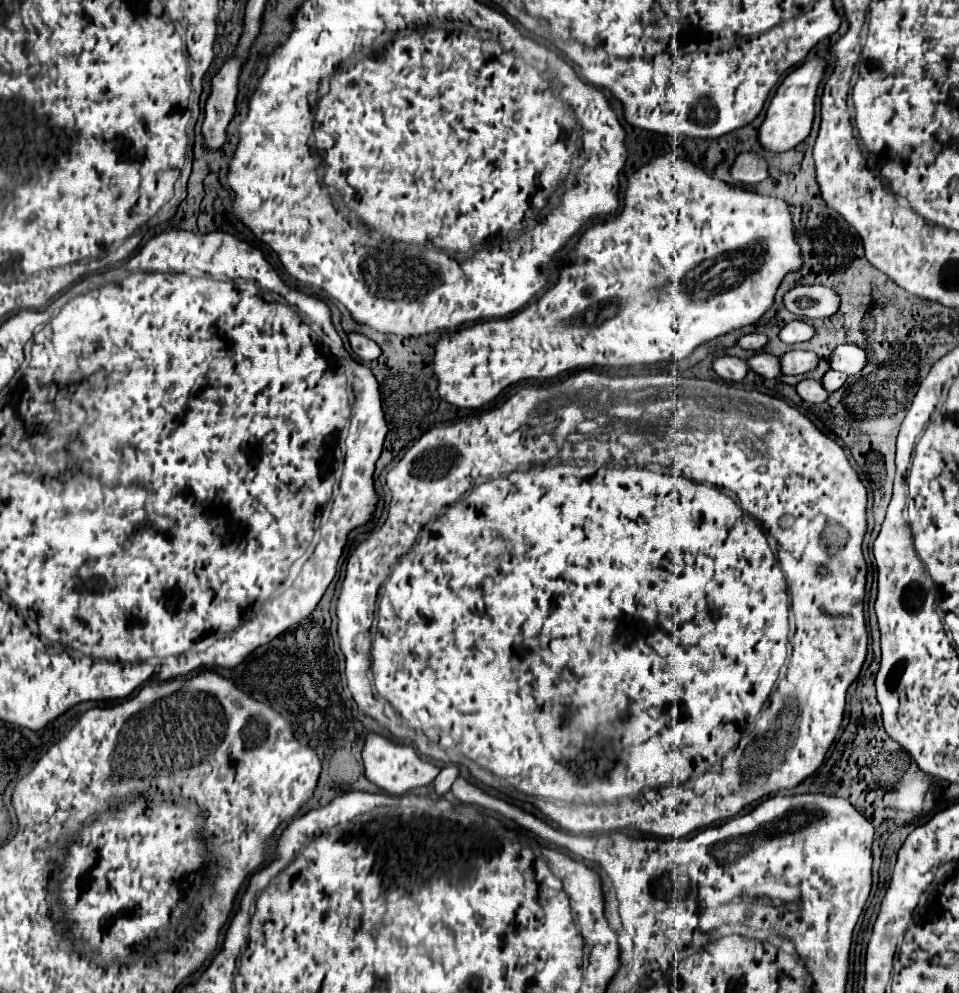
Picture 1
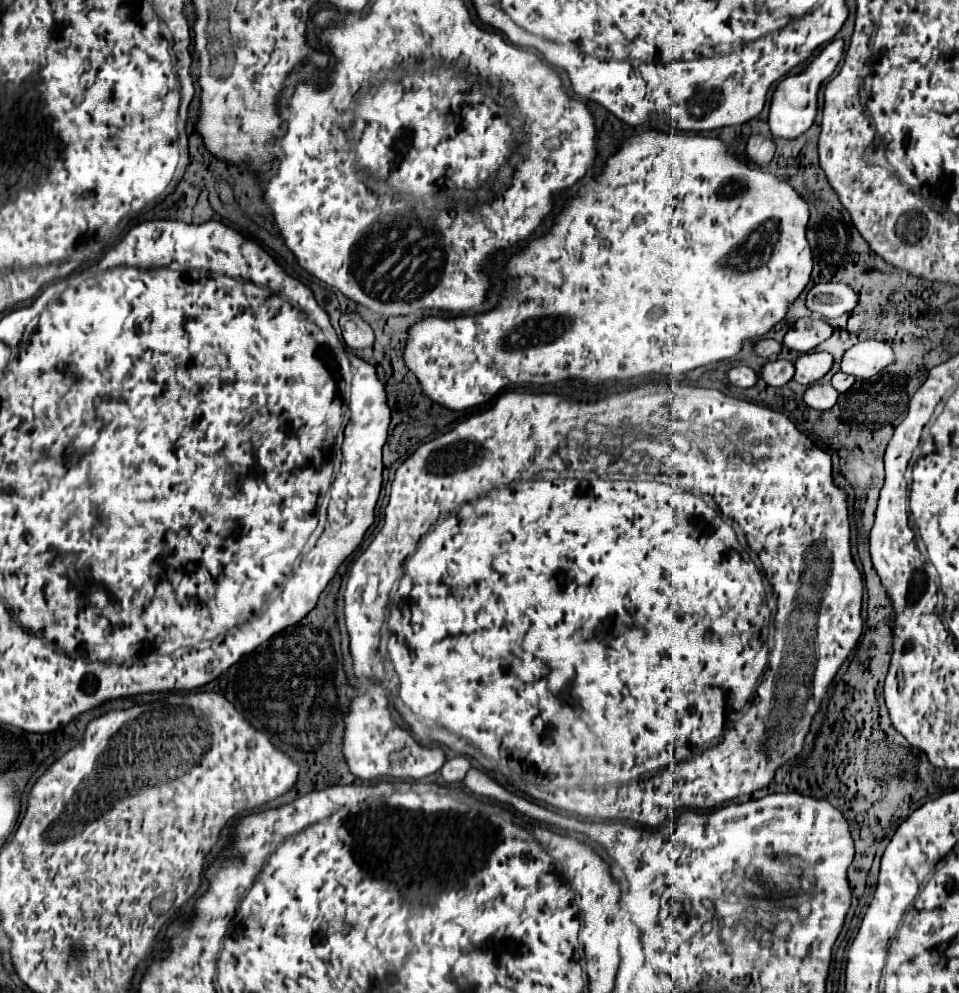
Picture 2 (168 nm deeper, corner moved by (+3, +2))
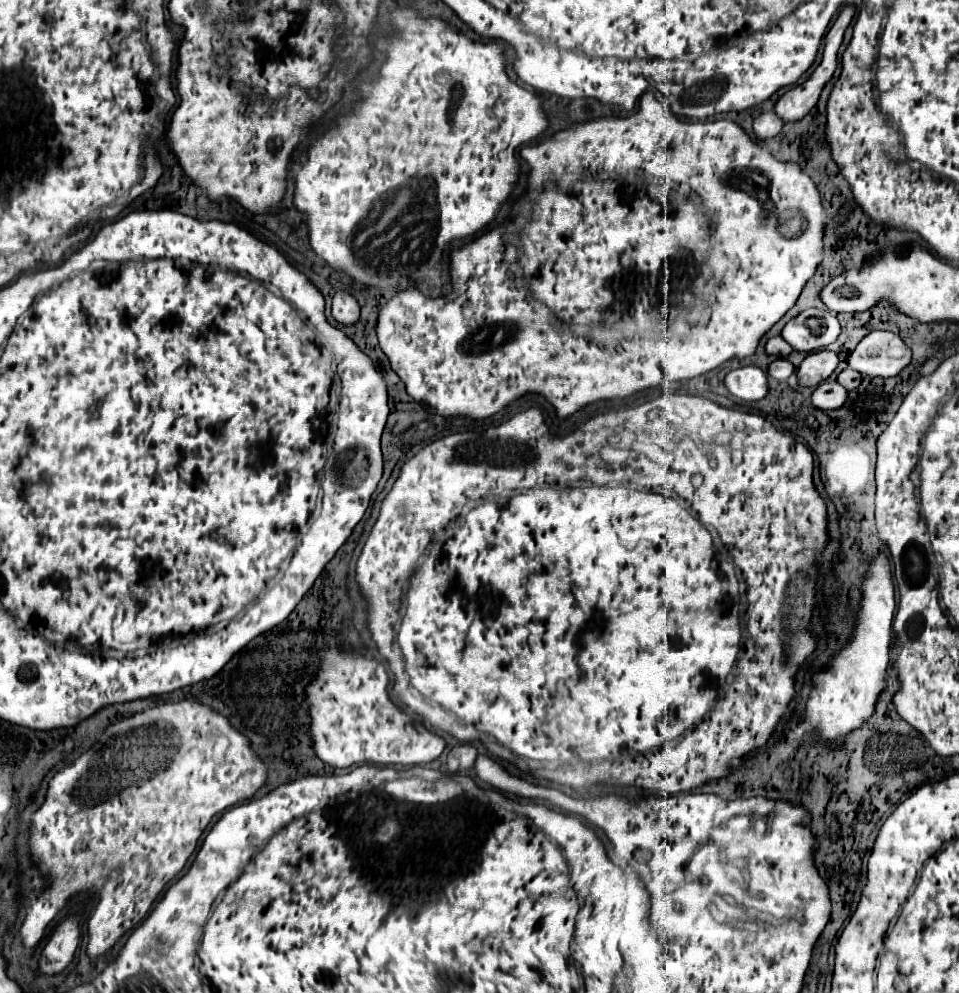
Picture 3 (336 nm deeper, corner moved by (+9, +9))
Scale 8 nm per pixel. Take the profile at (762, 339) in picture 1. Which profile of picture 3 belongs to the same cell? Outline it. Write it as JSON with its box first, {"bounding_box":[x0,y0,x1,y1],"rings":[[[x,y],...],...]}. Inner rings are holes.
{"bounding_box":[766,337,792,357],"rings":[[[772,337],[766,343],[766,353],[774,357],[786,357],[792,351],[792,347],[782,339],[782,337]]]}

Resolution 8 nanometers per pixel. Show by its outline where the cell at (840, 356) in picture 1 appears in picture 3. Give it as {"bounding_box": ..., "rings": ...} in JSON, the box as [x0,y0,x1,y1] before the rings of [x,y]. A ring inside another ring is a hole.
{"bounding_box":[846,331,910,377],"rings":[[[872,331],[856,345],[846,363],[868,377],[892,377],[910,363],[910,349],[892,331]]]}

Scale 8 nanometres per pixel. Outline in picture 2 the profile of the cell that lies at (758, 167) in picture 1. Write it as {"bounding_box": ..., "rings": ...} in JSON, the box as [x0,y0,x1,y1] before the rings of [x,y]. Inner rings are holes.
{"bounding_box":[746,134,776,168],"rings":[[[760,134],[750,136],[748,146],[746,146],[746,154],[748,154],[750,162],[754,162],[760,168],[766,168],[770,164],[774,150],[776,150],[774,140],[768,138],[768,136],[760,136]]]}

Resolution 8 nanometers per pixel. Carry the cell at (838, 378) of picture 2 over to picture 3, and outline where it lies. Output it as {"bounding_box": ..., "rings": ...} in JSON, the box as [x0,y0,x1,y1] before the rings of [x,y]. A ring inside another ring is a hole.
{"bounding_box":[836,367,862,389],"rings":[[[848,367],[848,369],[844,369],[844,371],[838,373],[838,379],[836,379],[836,381],[838,381],[842,387],[846,387],[846,389],[856,389],[856,387],[860,385],[860,381],[862,381],[862,375]]]}

